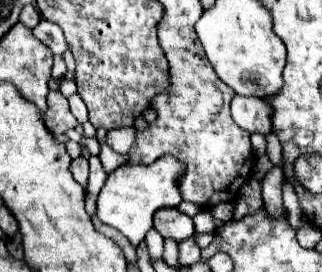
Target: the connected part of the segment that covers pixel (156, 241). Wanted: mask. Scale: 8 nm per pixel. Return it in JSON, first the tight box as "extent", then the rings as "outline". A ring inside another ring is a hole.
{"extent":[146,228,164,256],"outline":[[[154,228],[146,234],[146,242],[148,242],[148,248],[150,248],[150,254],[152,254],[152,256],[160,256],[160,254],[162,254],[164,238],[162,238]]]}

